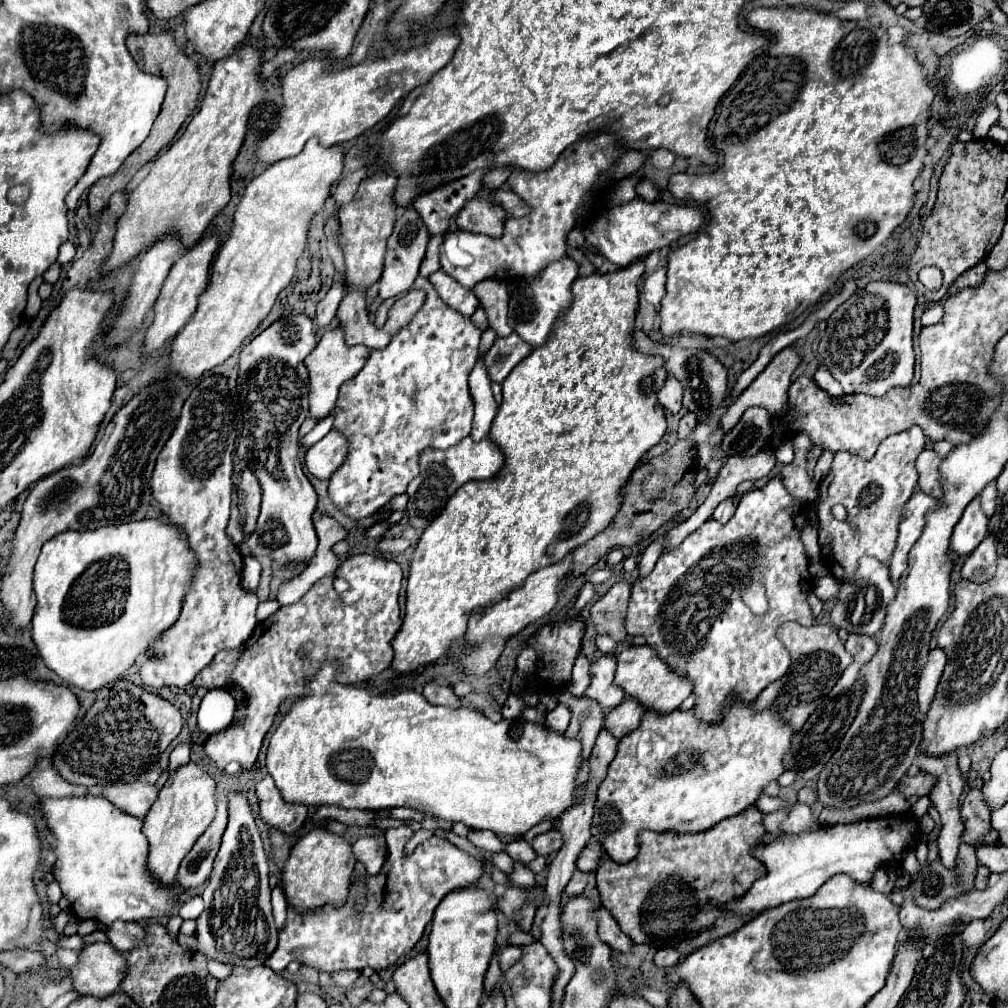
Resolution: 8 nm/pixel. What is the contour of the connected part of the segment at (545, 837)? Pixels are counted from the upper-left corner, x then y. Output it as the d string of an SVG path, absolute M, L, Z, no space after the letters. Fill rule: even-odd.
M551 829L551 831L543 833L543 835L537 835L531 845L533 845L533 849L535 849L537 855L551 855L551 853L557 853L561 849L563 837L561 837L559 831Z

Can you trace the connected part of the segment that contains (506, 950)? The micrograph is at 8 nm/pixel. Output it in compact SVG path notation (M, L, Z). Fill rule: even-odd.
M513 945L497 947L497 955L499 955L499 967L501 967L501 971L507 971L513 963L519 961L521 947L513 947Z

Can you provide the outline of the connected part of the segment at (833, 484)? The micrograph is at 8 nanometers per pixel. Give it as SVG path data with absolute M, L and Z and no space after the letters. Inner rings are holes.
M911 427L903 433L895 433L887 437L877 455L871 461L863 461L847 451L835 453L831 471L821 485L821 507L817 511L819 517L819 547L821 559L827 561L829 567L841 567L843 575L839 579L851 579L857 571L857 563L861 557L869 555L883 563L889 563L891 553L897 541L897 525L903 505L915 493L917 487L917 469L915 459L925 447L925 435L919 427ZM833 505L845 505L849 519L837 521L831 513Z

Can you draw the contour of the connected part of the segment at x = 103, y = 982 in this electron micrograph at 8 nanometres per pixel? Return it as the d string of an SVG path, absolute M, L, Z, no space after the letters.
M89 943L79 951L79 963L67 977L79 995L107 997L119 991L125 971L125 959L109 943Z

